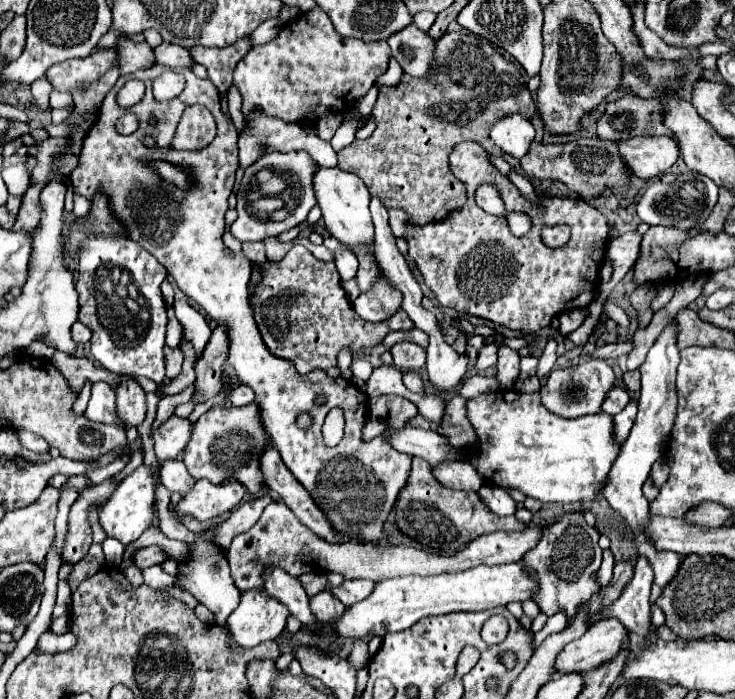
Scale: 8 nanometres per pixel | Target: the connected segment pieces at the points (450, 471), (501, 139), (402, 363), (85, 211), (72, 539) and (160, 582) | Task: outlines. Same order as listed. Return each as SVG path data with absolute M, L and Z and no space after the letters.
M450 461L450 463L440 463L432 467L432 473L436 475L438 481L442 481L450 489L470 489L478 491L480 485L484 483L482 477L476 473L476 469L470 463L464 461Z
M506 115L490 129L490 139L508 155L524 157L528 145L534 141L534 127L520 115Z
M396 343L390 349L394 357L394 365L398 369L414 369L418 371L426 363L426 349L416 343Z
M74 195L74 215L80 219L90 215L90 203L82 195Z
M106 479L104 483L94 485L88 491L78 495L76 503L70 509L70 517L68 517L68 533L66 533L66 541L62 547L62 563L76 565L78 561L84 559L84 555L88 553L88 549L92 545L88 507L94 503L102 505L104 497L108 497L108 493L112 493L112 489L116 489L116 483L112 479Z
M158 565L144 569L142 575L144 583L148 585L148 587L152 587L152 589L158 589L158 591L162 591L162 589L166 589L166 587L172 587L172 583L176 581L172 575L168 575L168 573Z

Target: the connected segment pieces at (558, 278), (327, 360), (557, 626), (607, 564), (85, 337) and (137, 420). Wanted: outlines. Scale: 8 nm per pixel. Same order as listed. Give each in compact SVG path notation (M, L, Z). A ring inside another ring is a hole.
M458 143L452 149L452 153L450 153L450 169L452 169L454 177L460 179L466 185L468 201L466 201L464 207L452 211L442 221L428 223L428 225L406 223L408 217L406 217L406 213L402 209L390 209L388 211L388 215L390 215L388 223L392 227L394 237L408 241L408 255L414 259L418 271L424 277L424 283L430 287L430 291L434 293L434 297L438 299L440 305L452 307L452 309L456 309L460 313L468 313L468 315L476 315L476 317L488 319L488 321L492 321L496 325L502 325L502 327L508 327L508 329L536 333L538 329L548 327L552 323L552 319L558 317L558 313L588 307L596 299L596 293L600 289L598 271L600 271L600 267L604 263L606 245L608 245L608 219L590 201L584 201L580 197L578 199L562 199L562 197L550 197L550 195L544 197L544 193L538 193L538 203L528 201L508 181L508 177L502 175L488 161L488 153L478 143ZM480 183L498 185L500 191L502 191L502 199L504 199L506 211L526 213L532 219L532 229L526 235L516 237L508 229L506 217L486 215L474 203L474 189ZM558 223L570 225L572 239L564 247L558 247L558 249L544 247L544 243L538 241L540 239L540 235L538 235L540 229L544 225L558 225ZM484 247L488 247L494 253L480 253Z
M294 245L282 261L264 265L264 281L256 287L252 309L268 351L274 357L292 361L300 375L314 369L326 371L336 367L336 355L344 347L350 347L354 353L364 353L382 343L390 331L406 331L414 327L406 311L400 311L382 323L370 323L356 317L356 311L348 303L340 285L340 275L336 273L334 263L318 261L302 245Z
M556 613L556 617L550 617L550 619L546 621L546 625L544 625L538 633L534 633L534 645L538 647L548 635L552 635L552 633L556 633L556 631L562 631L562 629L566 627L566 621L568 621L568 617L564 617L562 613Z
M611 549L603 551L603 561L600 569L595 573L595 579L601 588L605 588L609 585L612 575L615 559L611 552Z
M78 323L76 327L72 327L72 339L74 339L76 343L88 343L90 337L92 337L92 331L90 331L86 325Z
M124 377L120 387L116 389L116 413L118 413L118 419L124 423L126 429L138 427L144 421L146 393L130 377Z

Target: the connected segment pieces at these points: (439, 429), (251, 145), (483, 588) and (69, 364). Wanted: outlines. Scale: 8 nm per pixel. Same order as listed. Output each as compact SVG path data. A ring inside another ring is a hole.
M458 395L446 403L444 417L442 417L442 423L440 425L424 419L422 415L412 417L410 425L414 425L414 427L428 427L428 429L444 435L452 443L452 447L470 445L472 443L472 437L476 437L472 433L472 427L468 425L468 419L464 417L464 399L458 397Z
M256 111L252 115L252 121L250 121L250 129L244 129L242 137L238 139L238 147L240 147L240 167L248 167L252 165L252 161L256 161L256 157L264 155L264 153L270 153L272 149L280 149L280 151L296 151L296 149L304 149L308 151L314 161L318 161L318 165L322 167L336 167L336 151L332 149L330 143L322 141L316 133L312 131L306 131L298 125L288 125L288 123L282 123L274 117L266 117L264 113Z
M522 563L494 565L494 567L478 565L466 571L440 573L434 577L430 575L428 577L420 577L420 575L394 577L394 579L384 579L376 583L370 597L348 607L344 611L344 617L336 621L336 627L344 637L358 639L372 631L384 637L390 631L408 629L416 621L428 615L446 615L456 611L484 611L498 605L508 605L510 601L522 603L524 599L532 599L534 591L536 591L536 581L524 571Z
M54 353L50 361L64 375L72 393L80 393L86 381L90 381L90 383L106 381L108 385L112 385L112 389L118 387L118 375L108 373L104 367L92 363L90 359L66 357L64 353Z

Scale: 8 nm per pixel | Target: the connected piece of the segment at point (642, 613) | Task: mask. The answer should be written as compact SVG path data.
M638 557L634 567L634 577L624 589L624 593L604 611L588 617L588 623L600 619L618 619L628 631L634 631L640 637L650 635L650 587L654 581L652 565L646 557Z

